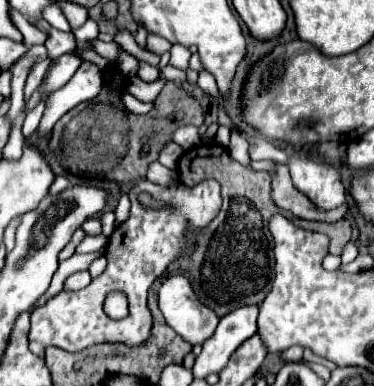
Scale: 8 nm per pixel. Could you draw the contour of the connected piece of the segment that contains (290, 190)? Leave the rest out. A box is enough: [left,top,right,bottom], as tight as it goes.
[269,165,347,223]

